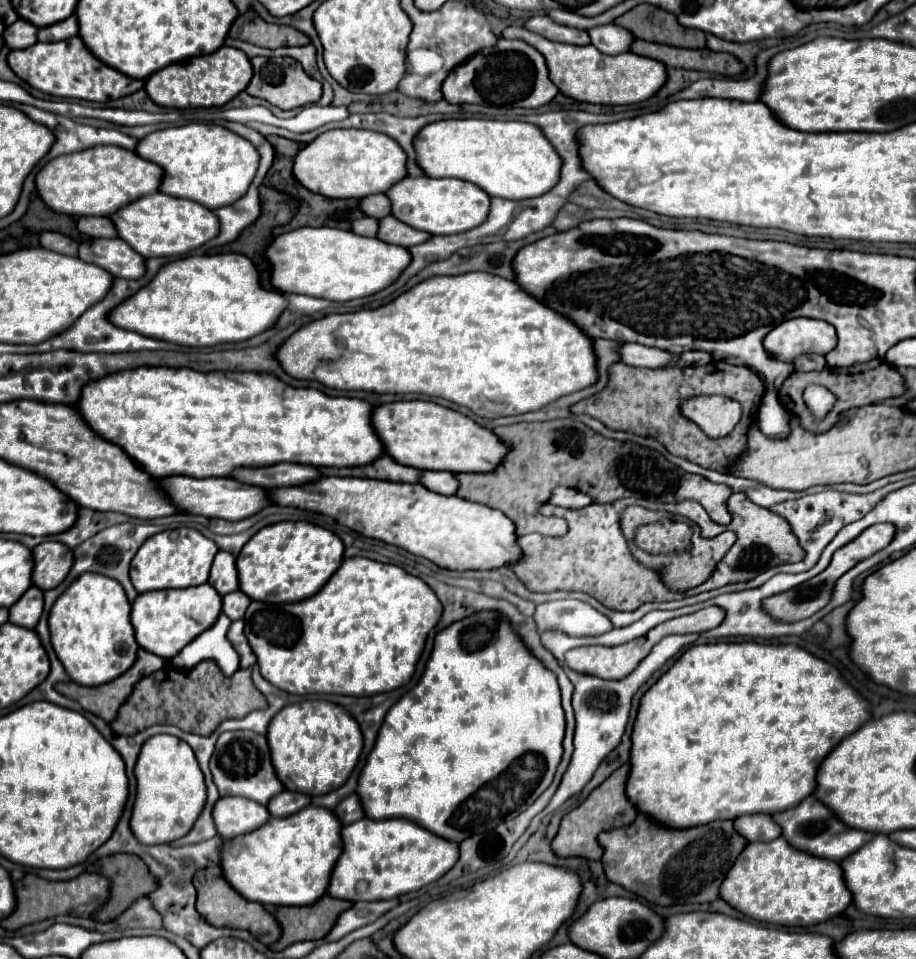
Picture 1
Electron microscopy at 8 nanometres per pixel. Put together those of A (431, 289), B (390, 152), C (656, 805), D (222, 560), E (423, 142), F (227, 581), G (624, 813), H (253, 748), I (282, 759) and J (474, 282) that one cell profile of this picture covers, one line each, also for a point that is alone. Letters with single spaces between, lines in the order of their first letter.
A J
B
C
D F
E
G
H
I

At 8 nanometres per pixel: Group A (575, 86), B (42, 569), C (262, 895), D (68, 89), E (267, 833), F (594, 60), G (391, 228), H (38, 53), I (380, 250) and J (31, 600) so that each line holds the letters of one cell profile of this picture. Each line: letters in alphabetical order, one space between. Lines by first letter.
A F
B
C E
D H
G
I
J

